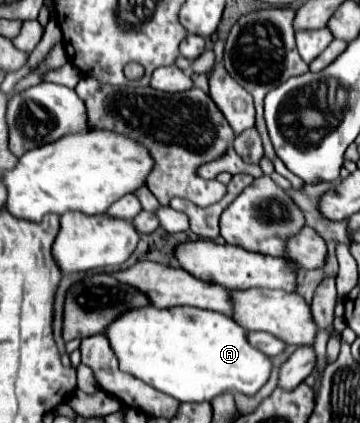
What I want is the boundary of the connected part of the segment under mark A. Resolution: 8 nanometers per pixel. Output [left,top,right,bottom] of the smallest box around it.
[106,307,272,403]

